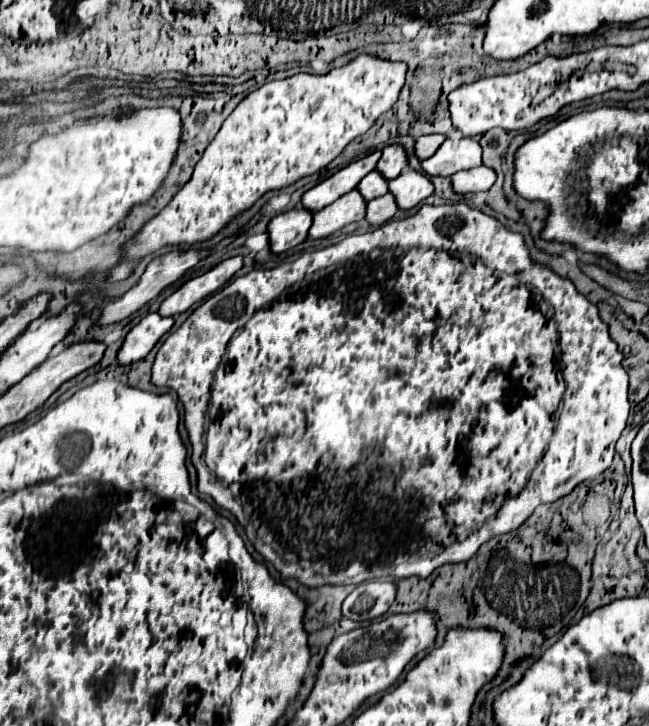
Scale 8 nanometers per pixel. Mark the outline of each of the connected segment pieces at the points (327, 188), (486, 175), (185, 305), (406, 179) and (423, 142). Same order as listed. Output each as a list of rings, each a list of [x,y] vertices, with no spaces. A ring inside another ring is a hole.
[[[373,152],[357,162],[351,162],[349,166],[341,168],[327,180],[319,182],[317,186],[313,186],[311,190],[307,190],[303,194],[303,208],[317,212],[317,210],[329,206],[333,200],[337,200],[343,194],[347,194],[349,190],[353,190],[361,182],[361,178],[365,178],[371,170],[375,170],[379,158],[381,158],[381,152]]]
[[[489,166],[469,168],[469,170],[453,174],[451,182],[453,182],[455,192],[459,192],[459,194],[487,192],[495,184],[495,170],[489,168]]]
[[[233,256],[229,260],[223,260],[209,272],[185,282],[177,292],[173,292],[169,298],[161,302],[159,314],[161,316],[175,316],[185,310],[189,310],[193,304],[205,300],[209,294],[225,286],[243,266],[243,256]]]
[[[405,168],[395,180],[389,182],[389,192],[395,196],[401,210],[411,210],[433,194],[433,184],[425,174]]]
[[[431,134],[431,136],[417,138],[415,152],[417,152],[419,160],[425,160],[425,158],[433,156],[437,152],[437,148],[441,146],[441,142],[445,142],[445,140],[447,140],[447,136],[443,136],[443,134]]]

